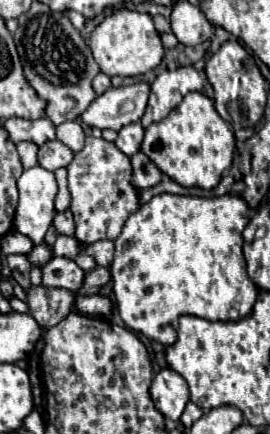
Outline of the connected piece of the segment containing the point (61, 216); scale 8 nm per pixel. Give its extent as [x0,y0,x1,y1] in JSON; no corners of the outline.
[54,209,74,235]

